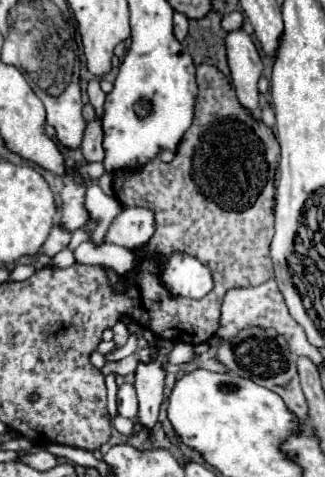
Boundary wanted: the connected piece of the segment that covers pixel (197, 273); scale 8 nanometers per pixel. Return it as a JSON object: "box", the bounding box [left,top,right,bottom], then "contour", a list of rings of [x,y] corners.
{"box":[160,253,214,299],"contour":[[[186,253],[160,259],[160,281],[172,295],[188,299],[202,299],[214,287],[208,267]]]}

